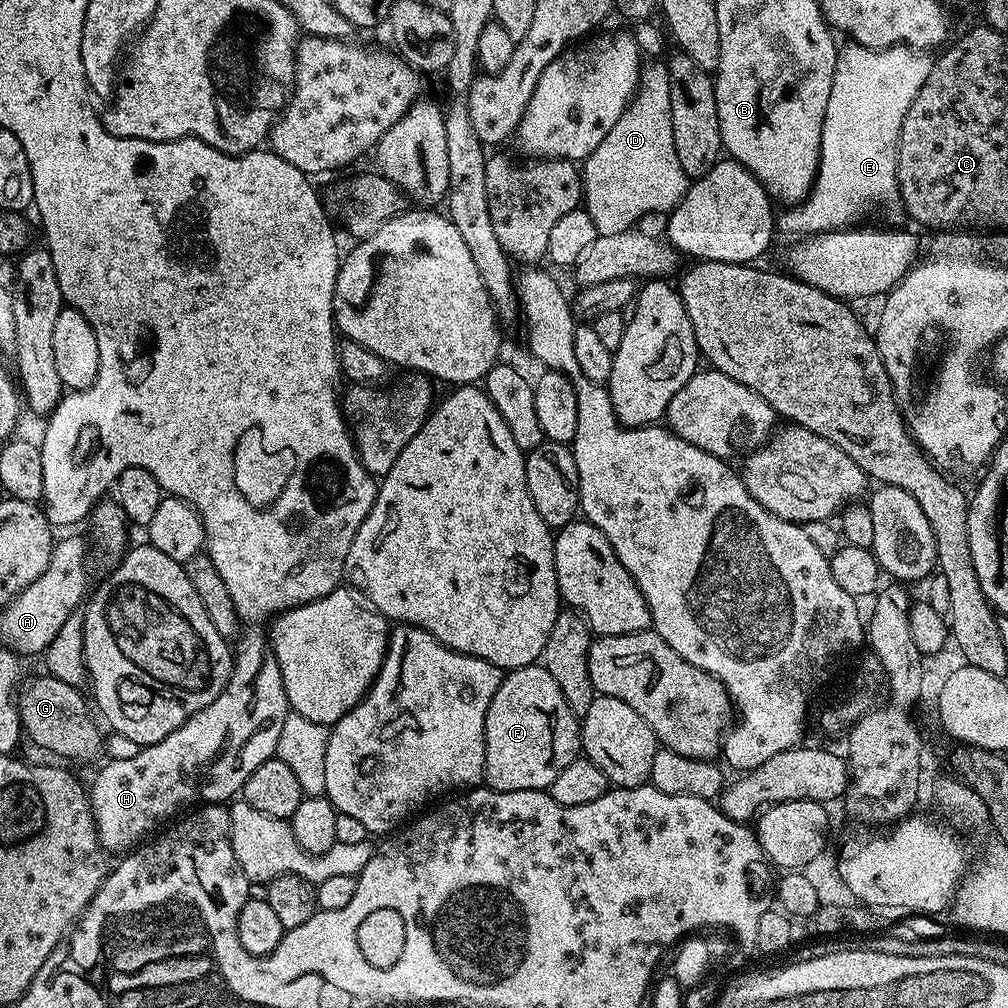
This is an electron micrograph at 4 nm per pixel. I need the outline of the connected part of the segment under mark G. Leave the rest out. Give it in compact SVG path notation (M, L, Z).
M47 674L36 676L26 684L19 689L18 707L20 726L27 739L29 736L42 751L65 756L68 760L92 760L96 755L101 755L102 735L100 736L100 728L96 725L97 717L86 696L84 701L77 685L67 684Z

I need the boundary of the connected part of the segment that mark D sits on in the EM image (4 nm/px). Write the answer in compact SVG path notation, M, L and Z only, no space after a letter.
M663 59L652 60L640 69L640 87L628 108L614 122L610 134L598 142L598 150L591 152L582 164L582 207L594 218L594 226L601 236L622 234L635 229L644 214L650 211L671 212L684 197L690 181L674 154L674 130L670 122L670 82L668 66Z

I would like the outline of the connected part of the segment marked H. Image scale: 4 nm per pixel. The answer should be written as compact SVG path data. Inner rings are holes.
M260 628L250 629L248 636L246 632L239 637L234 648L230 678L222 694L218 694L218 698L214 698L210 706L198 710L186 722L182 722L178 730L166 734L162 742L143 745L140 752L134 754L134 758L108 760L105 763L105 768L93 778L92 788L90 784L90 803L96 833L106 852L124 854L135 849L145 837L155 833L165 822L171 821L183 804L196 806L201 802L219 804L231 801L243 789L246 778L250 778L250 774L254 774L254 770L258 770L262 762L275 757L278 734L282 730L282 722L286 722L290 709L280 671L275 660L269 656L265 629L264 632Z

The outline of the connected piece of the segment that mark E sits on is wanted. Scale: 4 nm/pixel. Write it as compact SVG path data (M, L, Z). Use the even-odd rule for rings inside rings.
M848 42L837 51L834 66L834 86L830 86L830 98L826 101L826 114L822 122L820 143L820 169L812 183L808 197L799 204L791 205L778 220L781 233L789 232L792 238L819 236L822 232L836 232L847 228L867 208L881 204L884 208L900 204L900 187L896 177L896 143L902 130L902 118L910 110L910 102L922 90L922 82L930 78L933 57L907 46L895 48L867 48Z

